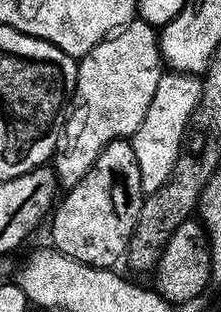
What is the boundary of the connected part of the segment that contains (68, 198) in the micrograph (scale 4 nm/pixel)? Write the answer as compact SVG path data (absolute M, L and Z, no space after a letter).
M118 138L109 142L100 156L96 156L86 175L61 195L48 222L49 241L55 250L72 260L94 266L117 267L117 262L121 263L127 257L143 199L136 152L129 140Z

